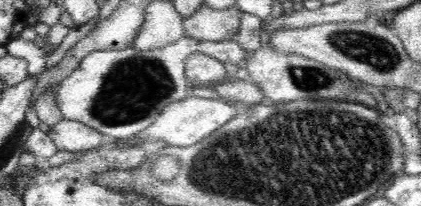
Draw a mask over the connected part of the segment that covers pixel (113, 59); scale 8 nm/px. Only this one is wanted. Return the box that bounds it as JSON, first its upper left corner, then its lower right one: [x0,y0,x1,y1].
[54,37,244,139]

